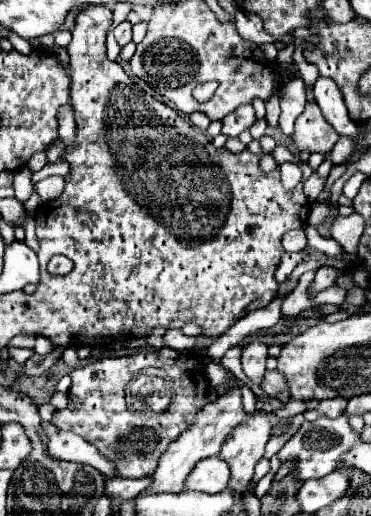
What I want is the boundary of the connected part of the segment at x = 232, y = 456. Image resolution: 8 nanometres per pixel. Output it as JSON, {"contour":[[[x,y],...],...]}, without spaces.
{"contour":[[[263,411],[249,415],[241,425],[237,425],[229,433],[219,453],[219,459],[223,459],[229,465],[229,487],[235,489],[235,493],[243,493],[243,489],[251,483],[255,465],[263,457],[265,443],[269,441],[269,437],[271,415]]]}

